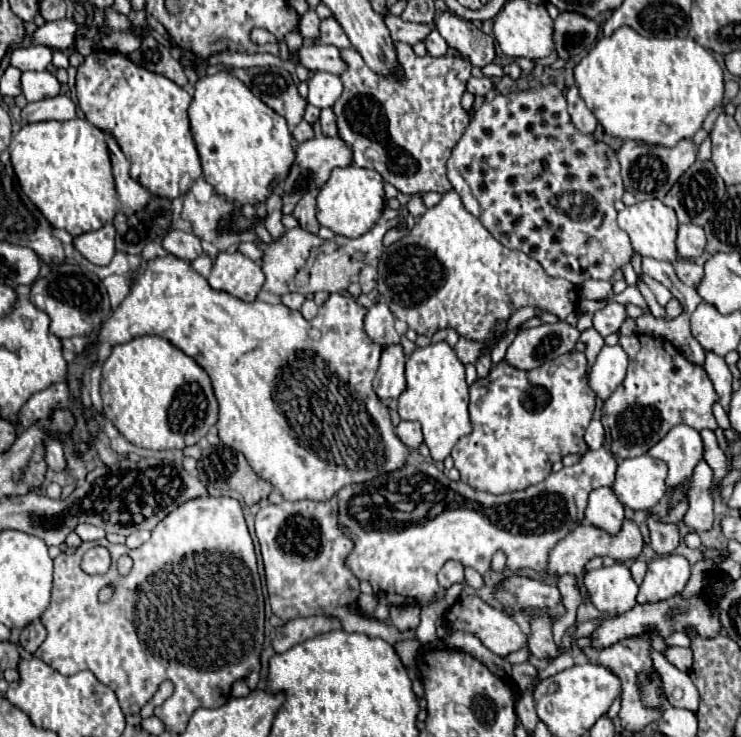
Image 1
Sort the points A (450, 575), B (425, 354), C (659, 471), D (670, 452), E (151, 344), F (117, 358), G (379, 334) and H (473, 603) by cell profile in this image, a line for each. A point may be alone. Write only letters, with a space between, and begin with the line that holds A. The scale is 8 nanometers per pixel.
A
B
C
D
E F
G
H

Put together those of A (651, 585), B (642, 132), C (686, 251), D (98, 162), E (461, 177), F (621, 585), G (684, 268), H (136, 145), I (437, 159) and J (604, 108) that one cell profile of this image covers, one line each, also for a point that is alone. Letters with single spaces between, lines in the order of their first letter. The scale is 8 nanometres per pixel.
A
B J
C
D
E
F
G
H
I

